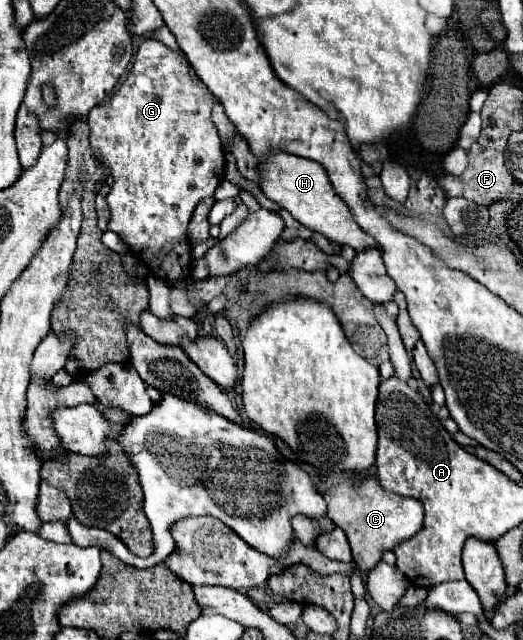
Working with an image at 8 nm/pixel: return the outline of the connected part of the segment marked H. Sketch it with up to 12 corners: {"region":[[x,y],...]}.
{"region":[[272,151],[260,189],[294,219],[356,251],[378,247],[308,159]]}

